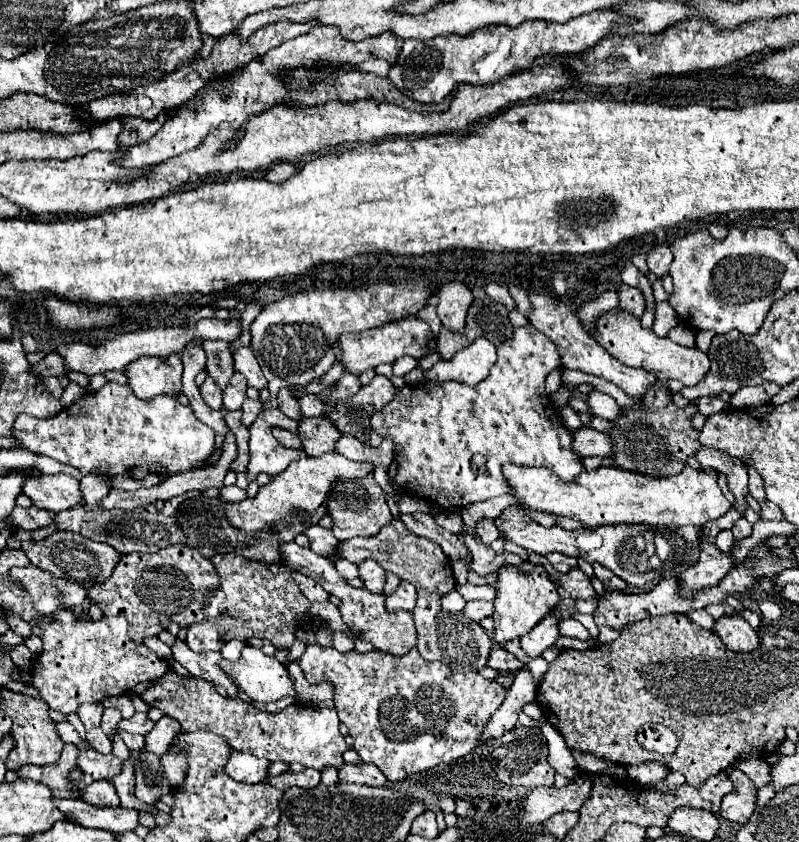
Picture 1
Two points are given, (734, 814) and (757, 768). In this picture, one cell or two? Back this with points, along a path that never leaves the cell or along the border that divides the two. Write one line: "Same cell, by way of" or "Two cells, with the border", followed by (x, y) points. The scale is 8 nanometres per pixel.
Two cells, with the border (729, 770), (734, 768), (740, 769), (759, 787)

